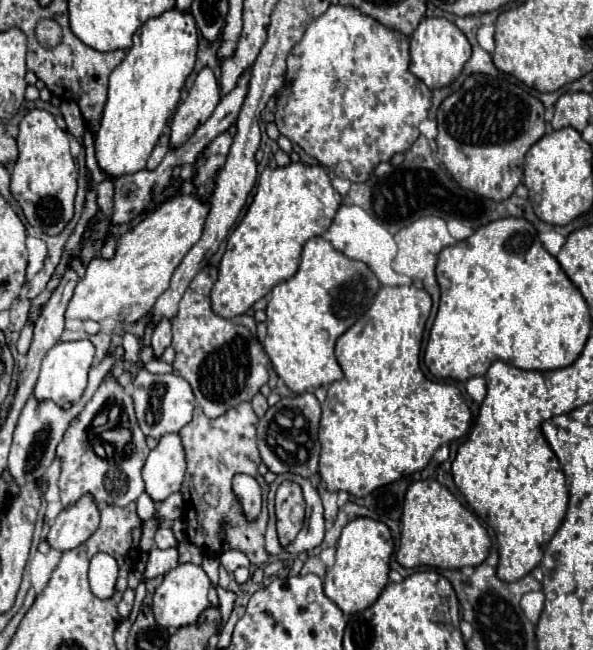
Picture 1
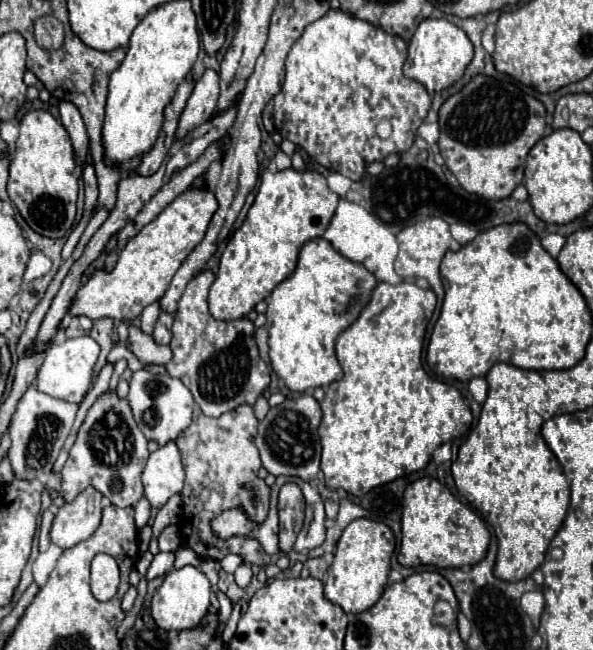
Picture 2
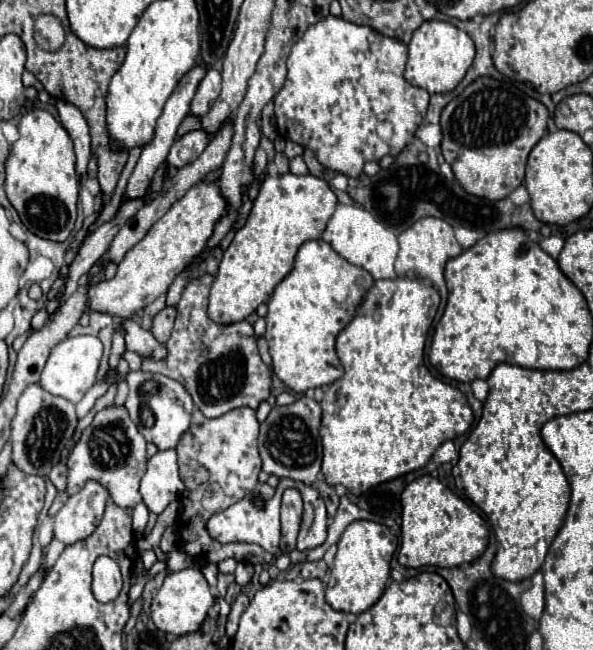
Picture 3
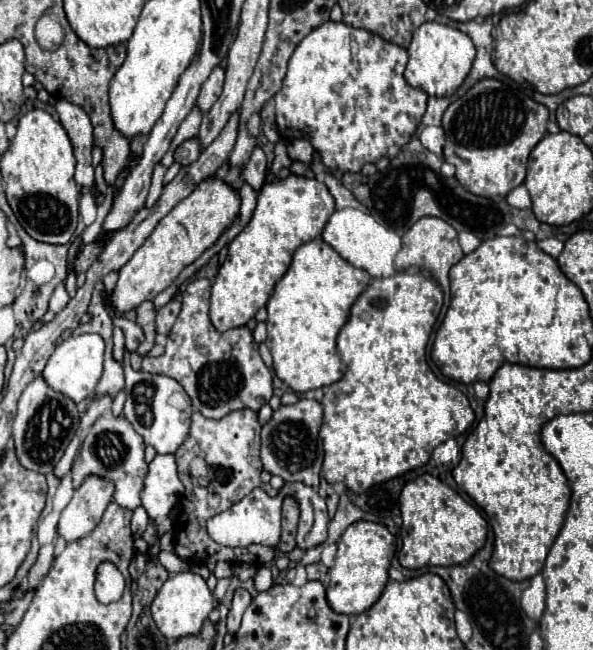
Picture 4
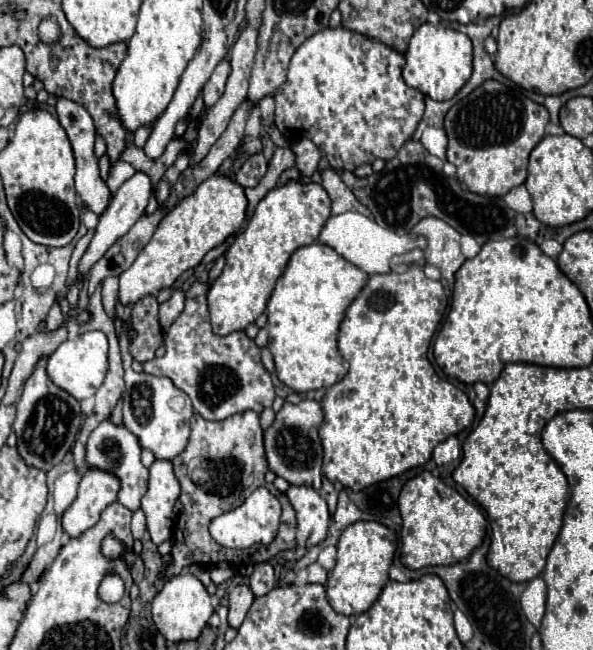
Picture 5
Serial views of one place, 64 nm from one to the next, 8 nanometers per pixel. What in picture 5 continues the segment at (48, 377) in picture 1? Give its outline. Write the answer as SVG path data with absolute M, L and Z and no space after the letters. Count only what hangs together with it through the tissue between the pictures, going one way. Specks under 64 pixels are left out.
M86 332L78 340L64 340L48 360L48 376L56 386L72 394L76 400L84 400L96 394L96 388L104 382L108 372L108 338L104 332Z

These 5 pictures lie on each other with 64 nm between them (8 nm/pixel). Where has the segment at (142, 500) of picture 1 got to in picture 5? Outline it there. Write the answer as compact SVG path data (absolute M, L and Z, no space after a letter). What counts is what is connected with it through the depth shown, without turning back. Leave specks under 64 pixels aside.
M138 510L132 516L132 536L134 536L134 540L142 540L144 532L146 532L146 518L144 518L144 512Z

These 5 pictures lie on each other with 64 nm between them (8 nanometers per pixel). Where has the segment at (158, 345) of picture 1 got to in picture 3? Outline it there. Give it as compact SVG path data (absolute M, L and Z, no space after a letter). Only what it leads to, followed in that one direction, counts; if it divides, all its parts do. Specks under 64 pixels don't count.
M166 306L164 310L160 310L156 316L154 316L154 324L152 324L152 334L158 342L166 342L170 332L172 332L172 326L174 326L174 318L176 318L176 308L174 306Z

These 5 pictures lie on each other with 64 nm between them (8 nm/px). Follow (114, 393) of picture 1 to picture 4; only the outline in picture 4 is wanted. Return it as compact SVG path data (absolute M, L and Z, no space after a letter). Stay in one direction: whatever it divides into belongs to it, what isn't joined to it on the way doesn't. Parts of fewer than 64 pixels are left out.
M100 416L84 438L84 448L80 458L72 464L74 488L82 484L82 480L90 474L102 476L116 484L114 502L122 508L136 510L140 506L140 492L144 488L144 476L148 474L148 464L144 462L144 442L142 436L126 422L124 416Z

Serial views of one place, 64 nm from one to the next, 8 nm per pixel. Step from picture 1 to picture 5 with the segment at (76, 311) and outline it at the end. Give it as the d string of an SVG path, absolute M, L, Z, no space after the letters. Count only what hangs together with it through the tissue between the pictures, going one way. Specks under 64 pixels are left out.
M214 174L204 180L192 196L178 202L158 224L152 240L138 254L134 264L120 274L118 298L122 304L134 304L144 296L158 296L158 292L170 288L186 270L196 268L206 252L226 242L228 236L238 234L246 222L248 198L244 186L236 180Z

